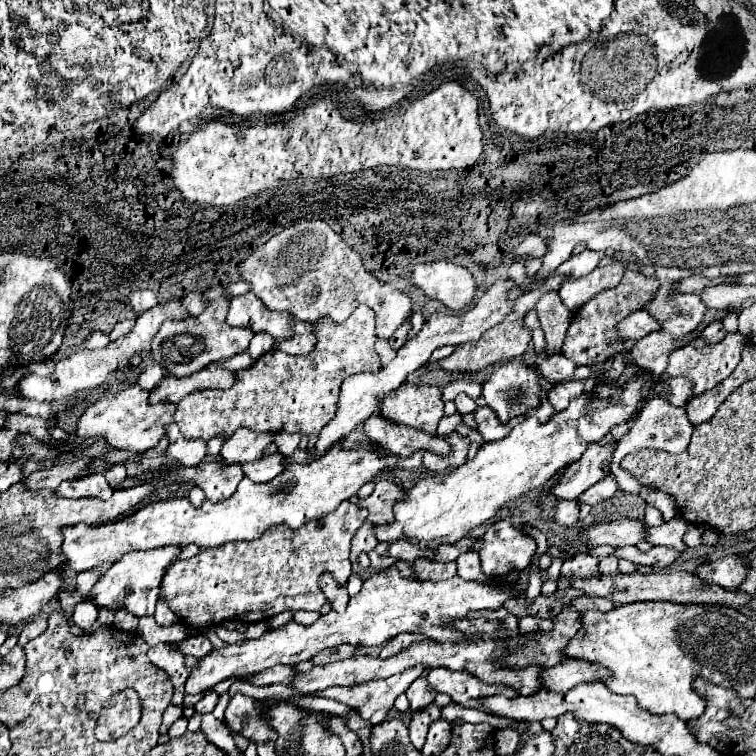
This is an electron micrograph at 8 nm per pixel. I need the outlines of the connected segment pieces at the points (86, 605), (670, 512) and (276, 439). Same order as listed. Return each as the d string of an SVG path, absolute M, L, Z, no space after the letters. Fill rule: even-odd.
M81 601L81 603L75 607L73 621L75 621L81 629L87 629L87 627L95 625L95 621L97 621L97 613L99 613L99 609L97 609L91 601Z
M643 487L641 491L643 491L643 493L655 493L655 495L651 495L651 503L663 513L663 521L665 521L665 523L671 521L671 519L677 515L675 503L667 497L667 493L663 493L663 491L647 491L645 487Z
M291 433L273 435L273 443L277 445L277 451L283 455L291 455L297 449L299 441L301 441L301 435L291 435Z

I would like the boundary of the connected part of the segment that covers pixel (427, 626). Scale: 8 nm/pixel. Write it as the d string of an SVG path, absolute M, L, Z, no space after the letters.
M389 567L385 573L373 575L363 583L361 593L351 597L347 611L339 615L337 611L329 611L327 615L321 615L313 625L301 625L297 621L291 621L279 629L269 629L259 639L241 641L235 645L225 645L221 649L213 649L207 657L199 661L199 667L191 671L185 693L201 693L211 689L215 683L235 677L235 675L255 675L269 667L275 667L279 663L297 665L301 661L313 659L319 651L339 647L343 643L351 645L363 645L363 647L379 647L387 643L387 639L399 635L399 633L423 633L429 639L435 641L469 641L467 635L459 635L459 631L451 631L451 627L439 627L439 619L443 615L451 619L465 619L469 611L483 611L483 609L501 609L503 603L511 597L517 597L517 593L527 589L529 583L529 569L527 571L511 571L503 575L513 585L485 585L475 581L465 581L461 577L453 577L447 581L413 581L403 579L397 571L397 567Z

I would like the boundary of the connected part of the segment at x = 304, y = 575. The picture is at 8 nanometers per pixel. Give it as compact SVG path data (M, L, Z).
M343 501L333 513L327 513L317 521L309 521L307 525L291 531L289 527L275 527L275 531L265 531L255 541L229 541L219 547L202 547L199 553L187 560L180 560L171 565L161 583L161 595L167 599L173 613L185 619L189 629L209 629L217 627L223 621L243 621L243 623L257 623L269 621L271 617L283 613L285 609L291 611L319 611L325 603L325 595L321 593L317 579L321 573L331 573L341 585L347 583L351 575L351 539L357 529L365 523L367 511L357 507L351 501Z

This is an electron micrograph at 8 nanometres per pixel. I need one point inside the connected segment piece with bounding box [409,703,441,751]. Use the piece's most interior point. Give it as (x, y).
(420, 723)

